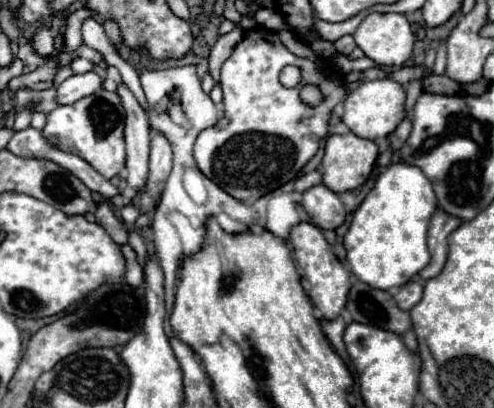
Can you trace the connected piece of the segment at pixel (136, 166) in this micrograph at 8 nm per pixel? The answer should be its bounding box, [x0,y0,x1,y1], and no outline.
[119,85,151,191]

